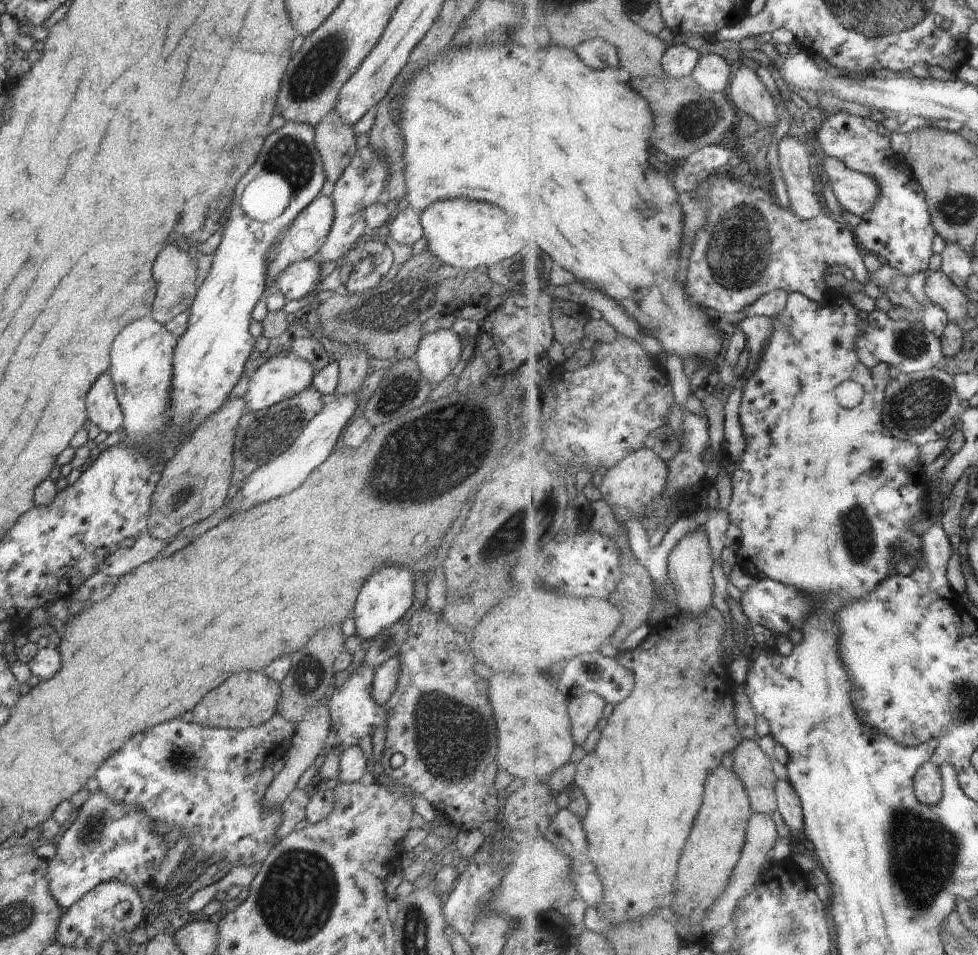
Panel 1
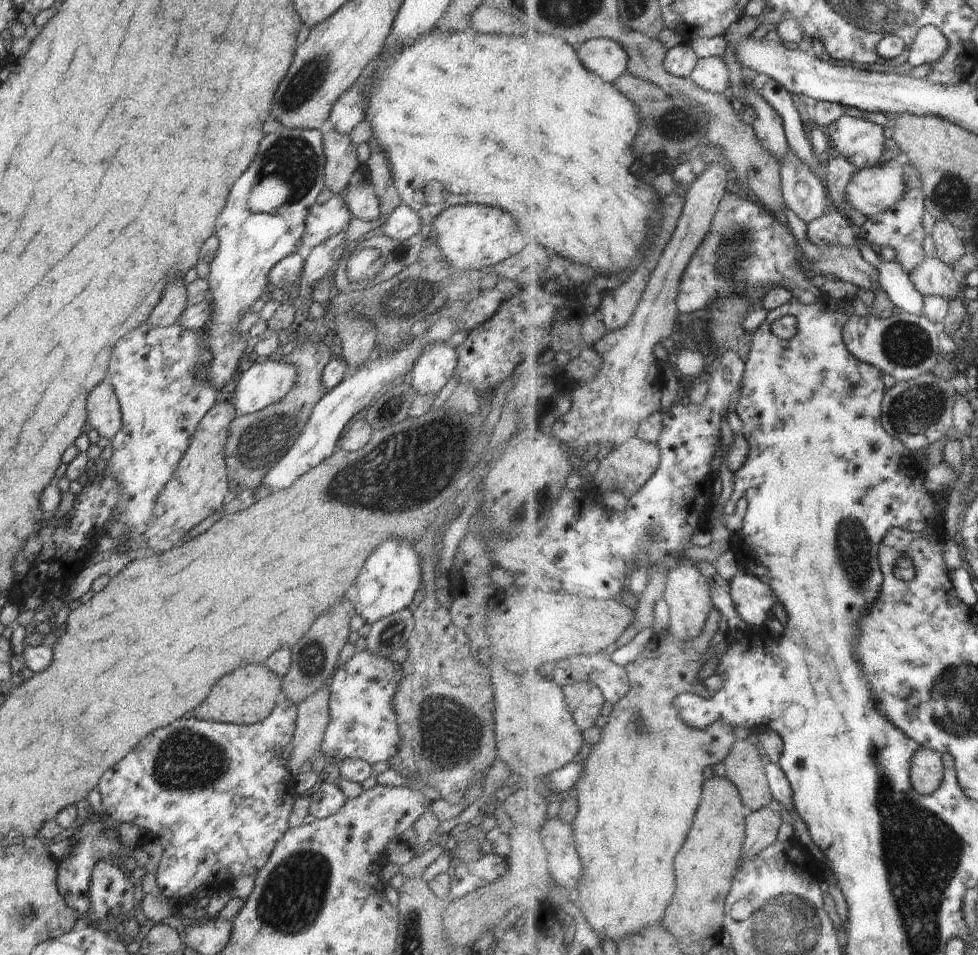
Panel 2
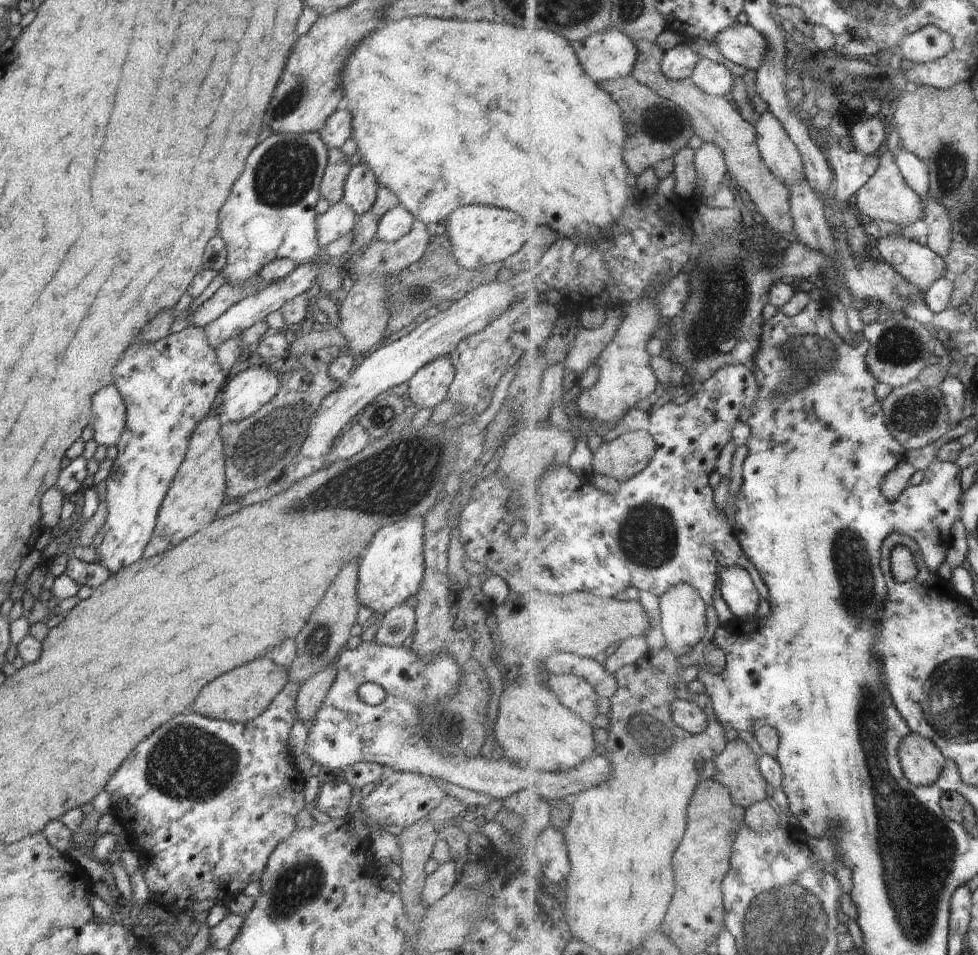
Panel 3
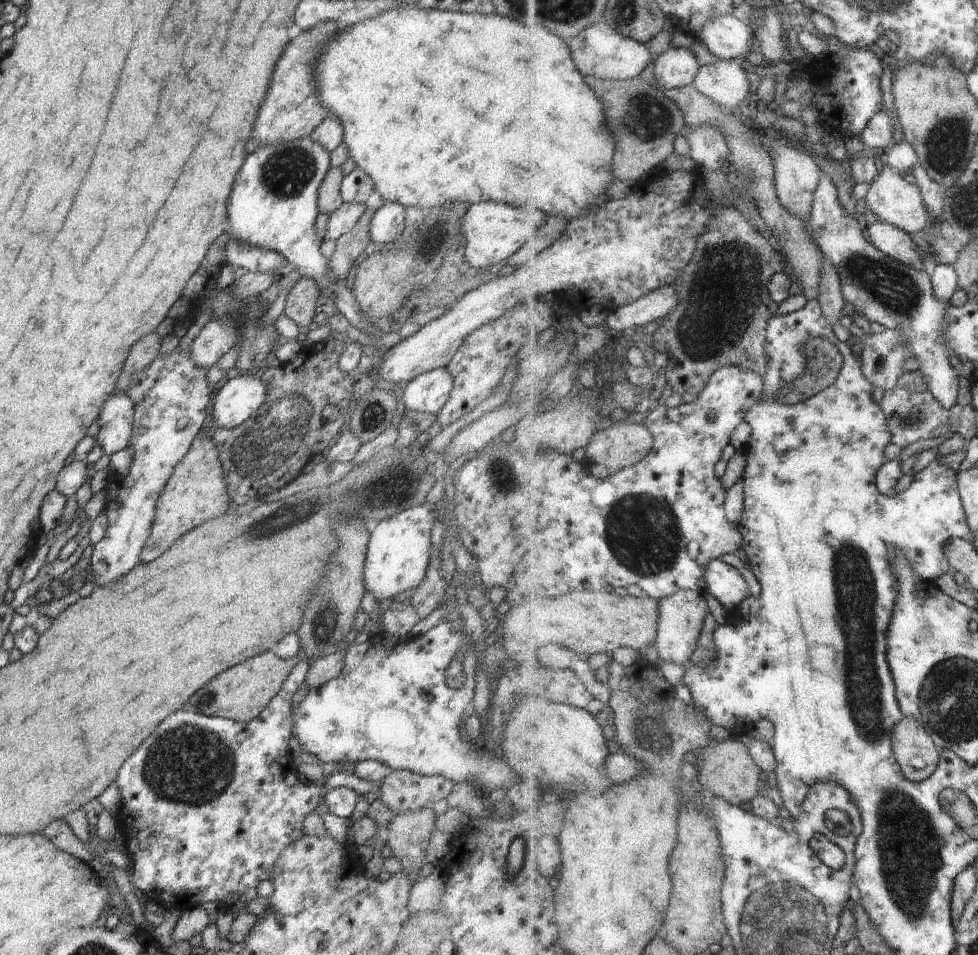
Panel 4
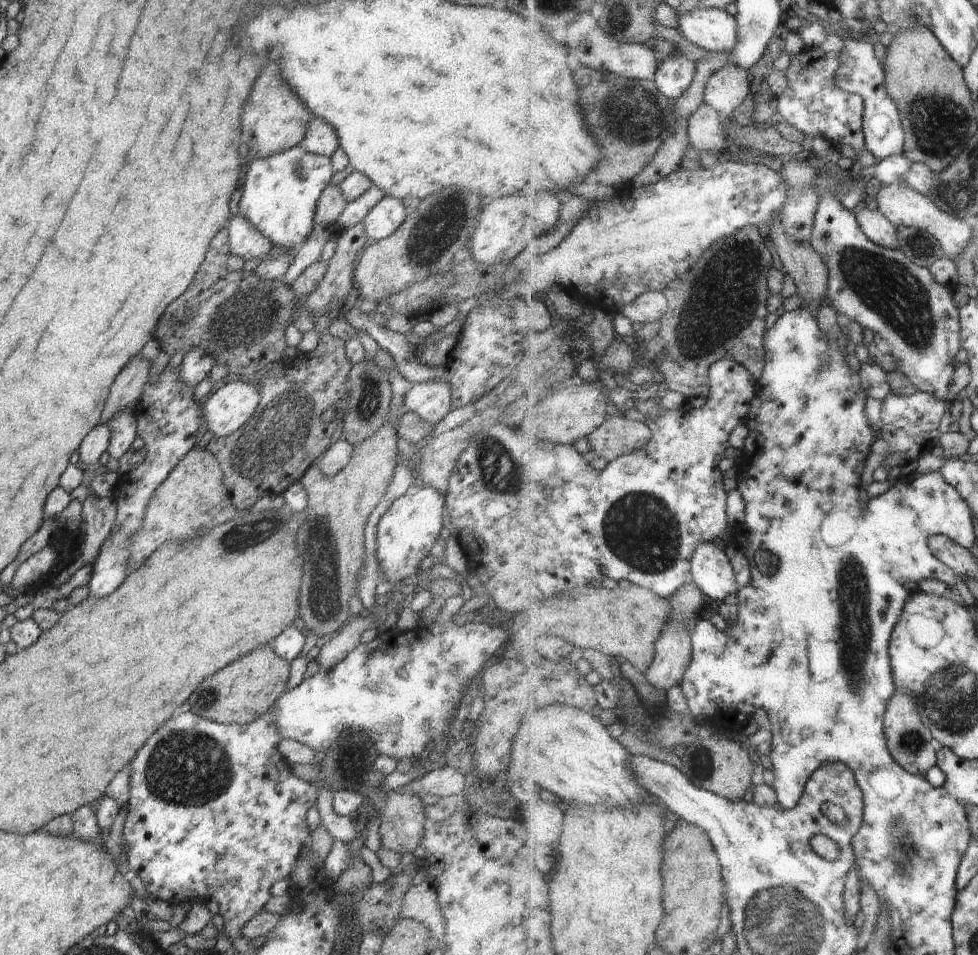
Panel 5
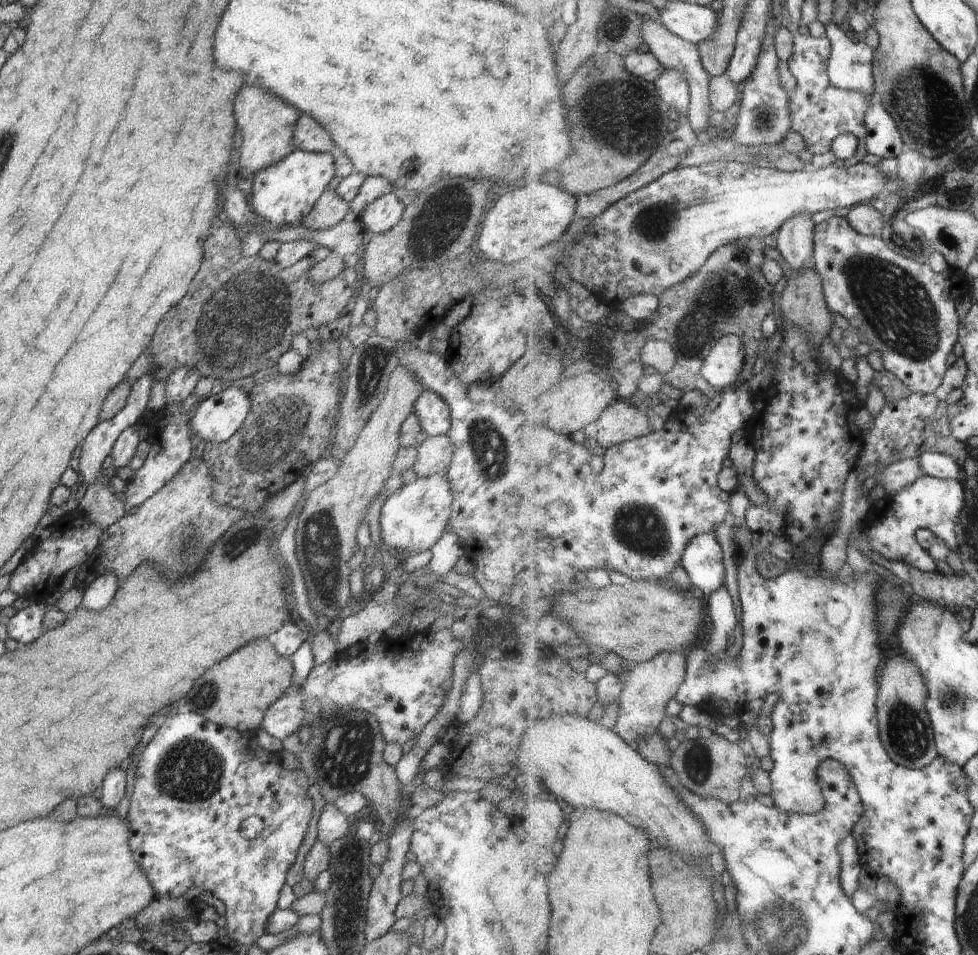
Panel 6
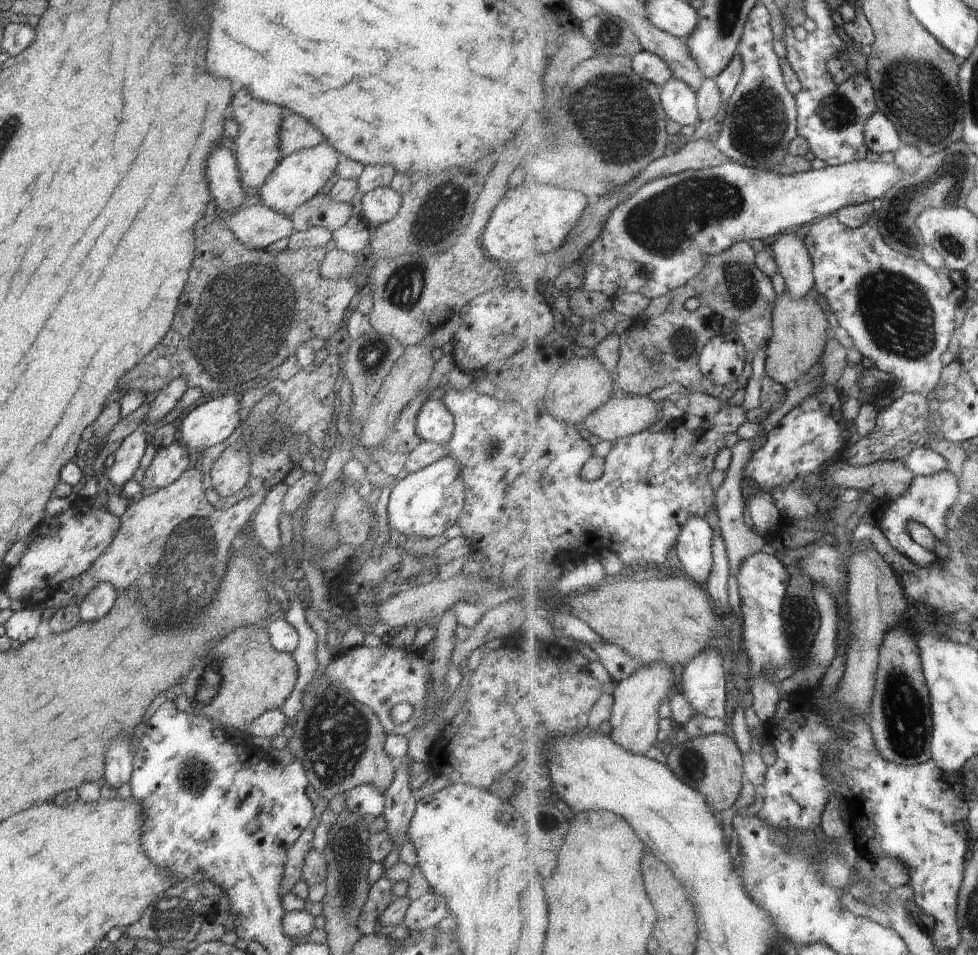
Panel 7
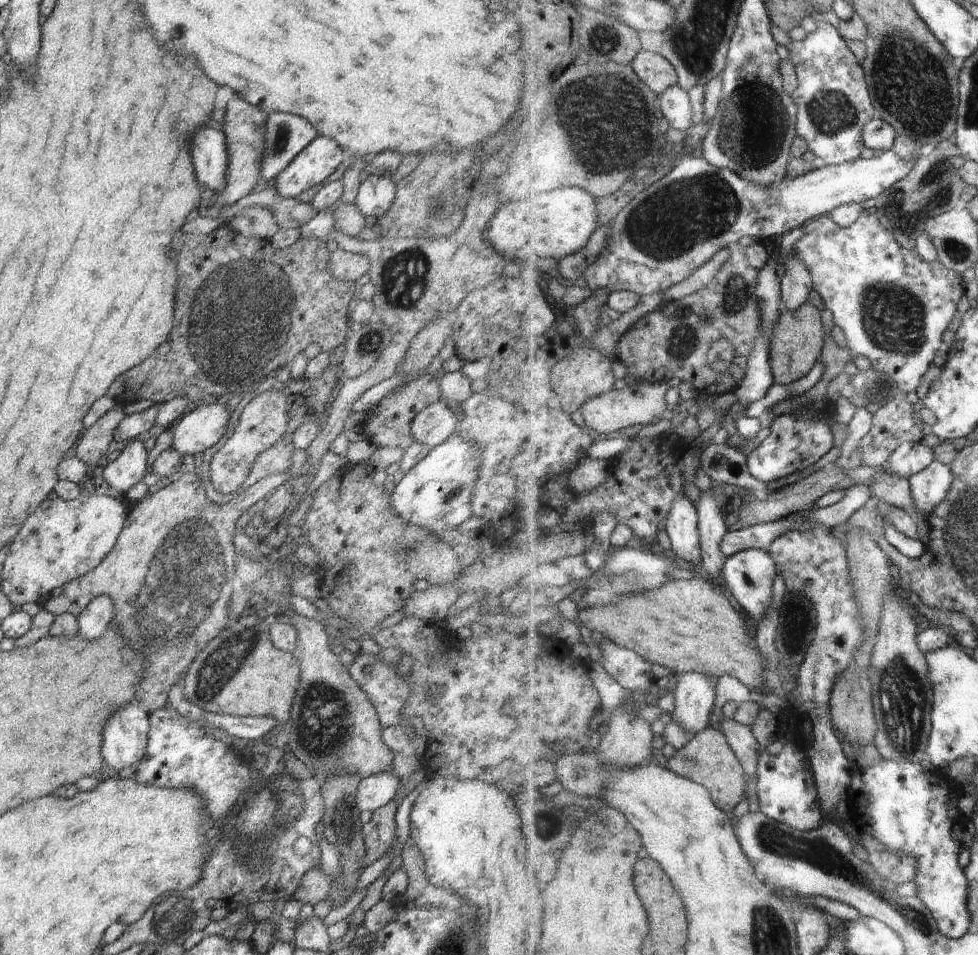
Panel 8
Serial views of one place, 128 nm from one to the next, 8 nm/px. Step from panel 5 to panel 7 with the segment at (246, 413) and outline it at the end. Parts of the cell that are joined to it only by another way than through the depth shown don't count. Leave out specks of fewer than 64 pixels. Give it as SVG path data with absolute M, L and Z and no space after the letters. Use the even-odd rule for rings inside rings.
M226 394L193 408L182 420L179 442L188 451L223 443L237 430L241 418L237 396Z

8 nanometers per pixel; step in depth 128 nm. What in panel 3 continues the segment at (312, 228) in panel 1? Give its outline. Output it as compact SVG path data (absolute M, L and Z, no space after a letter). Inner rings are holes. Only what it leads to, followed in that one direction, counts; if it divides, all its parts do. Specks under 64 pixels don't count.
M344 202L331 204L315 218L316 240L321 248L355 228L358 215Z

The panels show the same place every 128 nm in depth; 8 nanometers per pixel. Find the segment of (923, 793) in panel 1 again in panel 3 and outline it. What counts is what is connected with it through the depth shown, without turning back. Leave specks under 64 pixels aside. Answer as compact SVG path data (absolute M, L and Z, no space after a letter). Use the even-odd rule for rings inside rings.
M914 732L902 745L901 758L907 777L915 785L925 787L939 782L948 762L939 745Z

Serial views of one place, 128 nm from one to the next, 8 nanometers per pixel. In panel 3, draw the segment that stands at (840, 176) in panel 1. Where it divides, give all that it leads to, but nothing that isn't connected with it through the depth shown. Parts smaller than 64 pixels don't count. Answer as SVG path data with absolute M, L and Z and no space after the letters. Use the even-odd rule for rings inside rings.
M889 149L882 151L881 165L876 174L857 192L856 206L861 213L884 222L893 222L900 226L910 226L922 216L922 201L913 185L900 170L900 165Z

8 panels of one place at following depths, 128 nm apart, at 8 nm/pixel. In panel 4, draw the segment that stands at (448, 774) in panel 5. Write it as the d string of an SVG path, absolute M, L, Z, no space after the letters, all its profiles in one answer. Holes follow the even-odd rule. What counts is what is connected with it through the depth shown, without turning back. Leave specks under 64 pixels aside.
M396 769L383 778L377 794L390 811L399 815L418 812L422 807L431 808L450 794L453 785L454 782L442 775L419 775Z

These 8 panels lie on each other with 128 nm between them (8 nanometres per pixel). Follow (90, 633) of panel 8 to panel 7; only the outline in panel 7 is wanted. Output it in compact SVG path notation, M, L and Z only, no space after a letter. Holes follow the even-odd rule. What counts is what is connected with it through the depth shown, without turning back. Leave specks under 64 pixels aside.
M109 582L97 584L97 586L82 599L82 602L78 604L81 620L100 620L107 612L110 612L117 594L117 590Z

